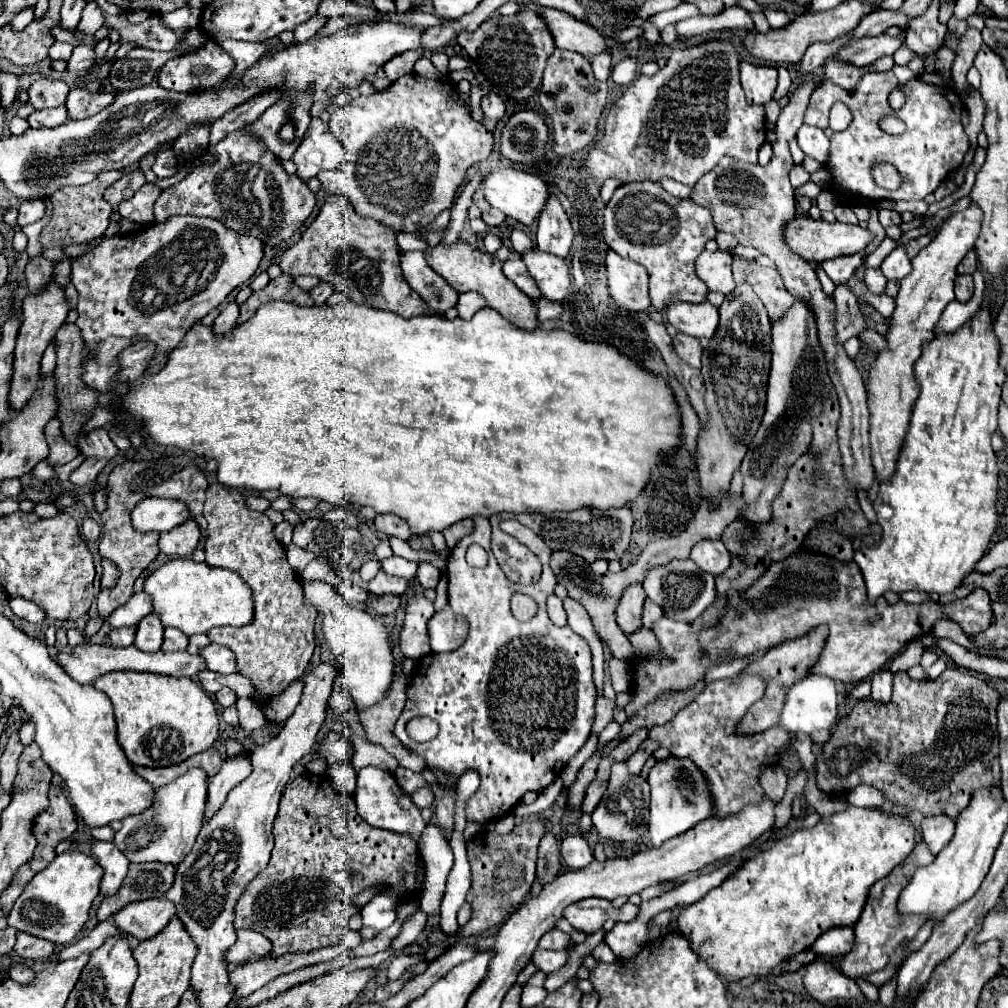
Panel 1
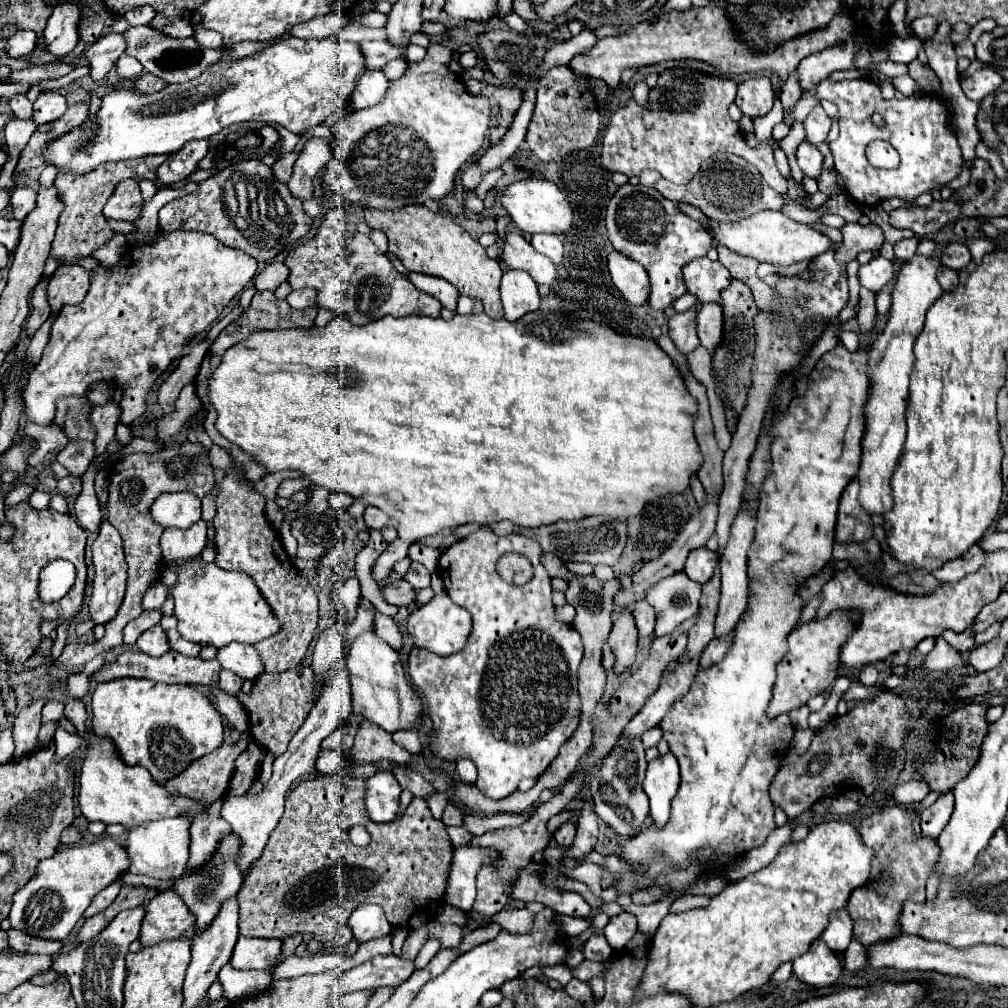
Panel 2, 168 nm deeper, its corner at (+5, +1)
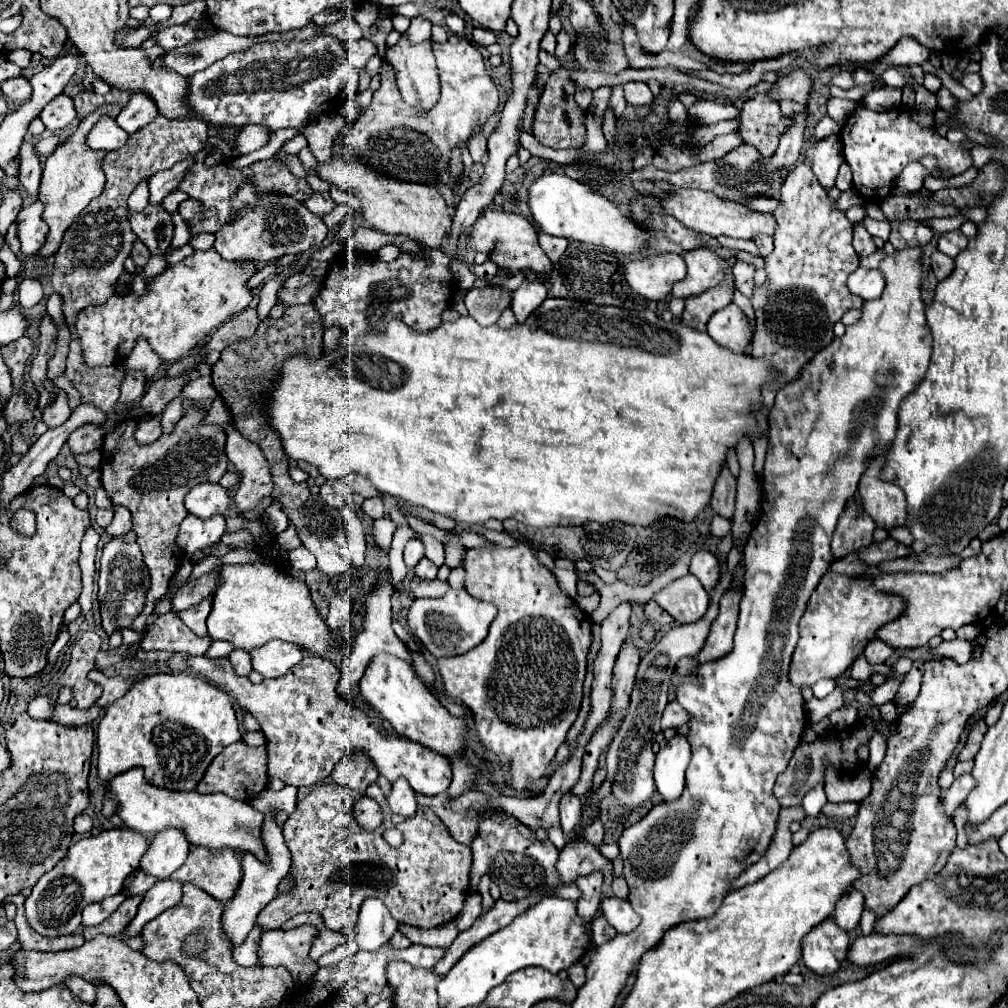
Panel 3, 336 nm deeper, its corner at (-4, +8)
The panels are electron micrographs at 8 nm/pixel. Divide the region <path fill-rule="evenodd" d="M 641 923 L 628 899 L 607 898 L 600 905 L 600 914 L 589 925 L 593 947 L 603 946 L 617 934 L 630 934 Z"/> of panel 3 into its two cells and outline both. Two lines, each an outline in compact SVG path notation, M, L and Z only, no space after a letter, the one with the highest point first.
M611 897L603 900L600 914L618 934L630 934L641 923L641 917L633 910L628 899Z
M602 914L596 915L593 923L589 925L589 929L591 931L591 943L593 947L603 946L603 944L613 940L618 934L615 928L607 923L606 918L604 918Z

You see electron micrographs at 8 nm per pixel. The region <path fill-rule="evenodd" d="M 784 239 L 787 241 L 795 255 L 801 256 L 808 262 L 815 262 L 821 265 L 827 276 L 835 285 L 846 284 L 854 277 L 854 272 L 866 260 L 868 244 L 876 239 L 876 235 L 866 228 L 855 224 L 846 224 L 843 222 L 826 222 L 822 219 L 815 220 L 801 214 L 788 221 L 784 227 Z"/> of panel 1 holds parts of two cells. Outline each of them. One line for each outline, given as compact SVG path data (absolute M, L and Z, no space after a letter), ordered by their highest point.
M801 214L788 221L784 227L784 239L787 241L795 255L801 256L808 262L815 262L821 265L825 260L831 260L838 256L845 256L850 254L857 254L861 251L867 252L869 250L868 244L876 239L876 235L866 228L855 224L846 224L843 222L826 222L822 219L815 220Z
M861 251L857 254L838 256L831 260L825 260L821 263L821 268L825 270L827 276L835 285L846 284L854 277L854 272L866 260L867 252Z

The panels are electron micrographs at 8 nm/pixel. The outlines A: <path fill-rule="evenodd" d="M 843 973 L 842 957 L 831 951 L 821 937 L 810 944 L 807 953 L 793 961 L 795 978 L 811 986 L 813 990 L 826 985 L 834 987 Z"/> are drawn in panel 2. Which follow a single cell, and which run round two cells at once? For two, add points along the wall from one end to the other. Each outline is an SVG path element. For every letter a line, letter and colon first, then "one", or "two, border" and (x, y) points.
A: one

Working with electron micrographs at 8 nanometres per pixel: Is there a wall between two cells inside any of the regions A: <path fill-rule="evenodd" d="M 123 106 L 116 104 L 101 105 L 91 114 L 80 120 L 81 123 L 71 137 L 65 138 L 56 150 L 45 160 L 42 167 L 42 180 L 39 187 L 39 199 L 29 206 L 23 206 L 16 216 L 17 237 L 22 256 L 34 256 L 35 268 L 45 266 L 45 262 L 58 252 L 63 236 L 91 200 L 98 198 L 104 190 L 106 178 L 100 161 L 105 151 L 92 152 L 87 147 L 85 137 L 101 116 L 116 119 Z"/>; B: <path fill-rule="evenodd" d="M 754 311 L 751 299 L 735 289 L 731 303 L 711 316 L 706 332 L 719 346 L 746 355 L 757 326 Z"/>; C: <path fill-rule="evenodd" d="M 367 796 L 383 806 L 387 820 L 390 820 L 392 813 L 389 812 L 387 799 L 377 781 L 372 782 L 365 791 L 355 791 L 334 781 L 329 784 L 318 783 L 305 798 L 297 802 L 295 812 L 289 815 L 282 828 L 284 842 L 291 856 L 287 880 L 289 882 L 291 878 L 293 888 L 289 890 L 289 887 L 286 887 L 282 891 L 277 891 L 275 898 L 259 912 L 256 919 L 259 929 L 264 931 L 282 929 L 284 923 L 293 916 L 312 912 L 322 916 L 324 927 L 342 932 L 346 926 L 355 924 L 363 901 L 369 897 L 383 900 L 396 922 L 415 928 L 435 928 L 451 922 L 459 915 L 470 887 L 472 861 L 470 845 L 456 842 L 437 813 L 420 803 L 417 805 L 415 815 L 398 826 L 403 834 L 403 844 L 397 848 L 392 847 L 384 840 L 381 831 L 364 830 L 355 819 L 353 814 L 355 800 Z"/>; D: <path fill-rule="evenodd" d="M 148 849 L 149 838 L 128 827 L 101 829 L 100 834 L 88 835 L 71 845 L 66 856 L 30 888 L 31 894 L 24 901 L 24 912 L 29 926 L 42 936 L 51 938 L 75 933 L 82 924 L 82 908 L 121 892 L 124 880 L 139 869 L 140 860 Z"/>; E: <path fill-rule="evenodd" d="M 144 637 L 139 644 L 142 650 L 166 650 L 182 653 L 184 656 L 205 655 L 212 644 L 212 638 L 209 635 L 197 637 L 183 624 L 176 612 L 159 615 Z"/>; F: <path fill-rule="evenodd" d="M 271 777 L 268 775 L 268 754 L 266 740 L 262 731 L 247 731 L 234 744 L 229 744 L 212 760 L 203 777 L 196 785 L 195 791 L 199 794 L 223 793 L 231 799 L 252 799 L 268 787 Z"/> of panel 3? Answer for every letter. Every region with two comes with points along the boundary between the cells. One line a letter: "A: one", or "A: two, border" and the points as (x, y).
A: two, border (38, 201), (43, 206), (42, 219), (46, 223), (47, 232), (42, 246), (33, 255)
B: two, border (731, 301), (743, 312), (752, 332)
C: one
D: one
E: one
F: two, border (242, 738), (248, 745), (265, 746)

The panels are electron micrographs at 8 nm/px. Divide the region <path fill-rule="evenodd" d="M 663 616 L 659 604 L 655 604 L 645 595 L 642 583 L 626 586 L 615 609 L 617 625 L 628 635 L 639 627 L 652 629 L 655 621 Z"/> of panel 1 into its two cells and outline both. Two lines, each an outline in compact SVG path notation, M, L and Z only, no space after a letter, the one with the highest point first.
M642 583L626 586L615 609L617 625L624 634L630 635L642 627L642 609L645 599L648 597L645 595Z
M645 599L642 609L642 627L652 629L655 621L663 616L663 610L659 604L655 604L650 599Z

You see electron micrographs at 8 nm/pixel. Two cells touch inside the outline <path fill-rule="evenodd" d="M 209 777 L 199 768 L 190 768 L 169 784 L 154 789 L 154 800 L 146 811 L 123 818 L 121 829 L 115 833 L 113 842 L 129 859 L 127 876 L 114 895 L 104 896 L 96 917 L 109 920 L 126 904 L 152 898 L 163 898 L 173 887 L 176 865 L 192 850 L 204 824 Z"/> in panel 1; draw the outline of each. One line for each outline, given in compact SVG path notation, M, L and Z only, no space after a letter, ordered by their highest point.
M190 768L179 778L169 784L154 789L154 800L146 811L139 815L130 815L123 818L121 829L115 833L113 842L123 855L129 859L129 863L167 863L177 865L192 850L197 836L204 824L204 809L206 809L208 796L209 777L199 768Z
M130 863L127 876L114 895L104 896L96 917L109 920L126 904L152 898L163 898L173 887L176 865L167 863Z

